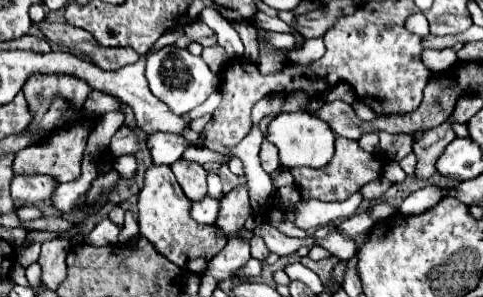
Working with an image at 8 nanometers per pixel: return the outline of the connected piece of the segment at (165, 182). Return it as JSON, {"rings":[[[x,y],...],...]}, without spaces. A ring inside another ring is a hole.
{"rings":[[[151,166],[145,172],[145,186],[139,194],[139,228],[141,236],[147,238],[159,254],[179,266],[183,272],[205,274],[207,264],[213,256],[217,256],[227,240],[223,236],[215,236],[215,224],[199,224],[191,218],[191,202],[179,188],[169,166]]]}

